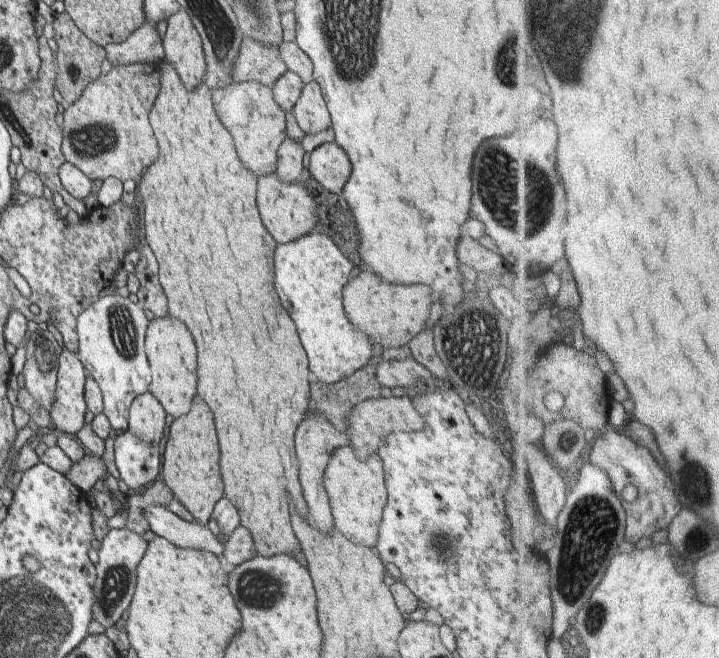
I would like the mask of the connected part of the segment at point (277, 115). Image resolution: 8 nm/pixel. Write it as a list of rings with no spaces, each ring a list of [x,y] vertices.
[[[256,81],[232,83],[224,88],[211,90],[212,100],[220,120],[230,130],[240,160],[256,172],[256,176],[276,172],[277,152],[287,138],[285,112],[274,100],[273,88]]]

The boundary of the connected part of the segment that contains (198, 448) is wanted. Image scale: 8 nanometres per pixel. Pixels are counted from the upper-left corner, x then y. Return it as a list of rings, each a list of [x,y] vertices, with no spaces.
[[[196,396],[190,412],[186,416],[175,418],[170,426],[164,450],[159,478],[168,484],[175,498],[192,514],[194,522],[196,520],[205,526],[211,519],[216,503],[222,498],[222,480],[220,480],[220,468],[218,468],[220,452],[218,452],[214,420],[204,400]]]

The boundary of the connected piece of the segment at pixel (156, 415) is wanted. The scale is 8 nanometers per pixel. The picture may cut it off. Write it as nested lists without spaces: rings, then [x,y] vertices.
[[[152,393],[134,398],[129,416],[127,430],[148,444],[159,444],[164,436],[167,412]]]

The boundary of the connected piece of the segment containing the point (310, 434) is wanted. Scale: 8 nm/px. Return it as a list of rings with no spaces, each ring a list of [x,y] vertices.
[[[310,414],[304,420],[304,424],[298,426],[298,432],[296,432],[296,456],[300,460],[300,482],[302,482],[302,490],[304,490],[304,500],[312,514],[310,521],[320,532],[330,532],[332,526],[335,526],[327,492],[324,482],[322,482],[322,474],[324,474],[324,468],[326,468],[328,460],[332,458],[334,450],[349,444],[350,438],[347,433],[336,430],[322,414]]]

